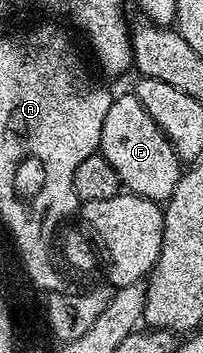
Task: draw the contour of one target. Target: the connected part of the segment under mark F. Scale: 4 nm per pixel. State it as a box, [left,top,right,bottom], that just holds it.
[99,92,182,203]

